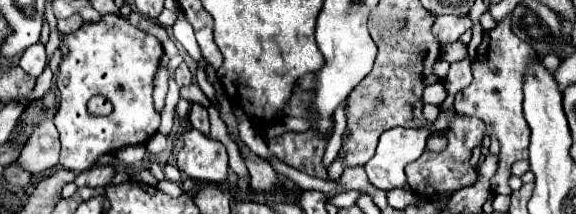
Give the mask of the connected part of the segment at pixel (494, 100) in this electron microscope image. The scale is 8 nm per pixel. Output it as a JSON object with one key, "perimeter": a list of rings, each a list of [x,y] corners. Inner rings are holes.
{"perimeter":[[[505,17],[495,29],[483,33],[483,41],[477,47],[477,57],[473,63],[473,83],[455,95],[455,111],[459,115],[479,117],[485,121],[486,135],[497,135],[501,143],[499,151],[499,171],[491,177],[491,191],[495,195],[509,195],[511,165],[515,161],[529,157],[529,125],[523,117],[523,71],[531,63],[535,51],[523,47],[521,39],[509,31],[509,17]]]}

